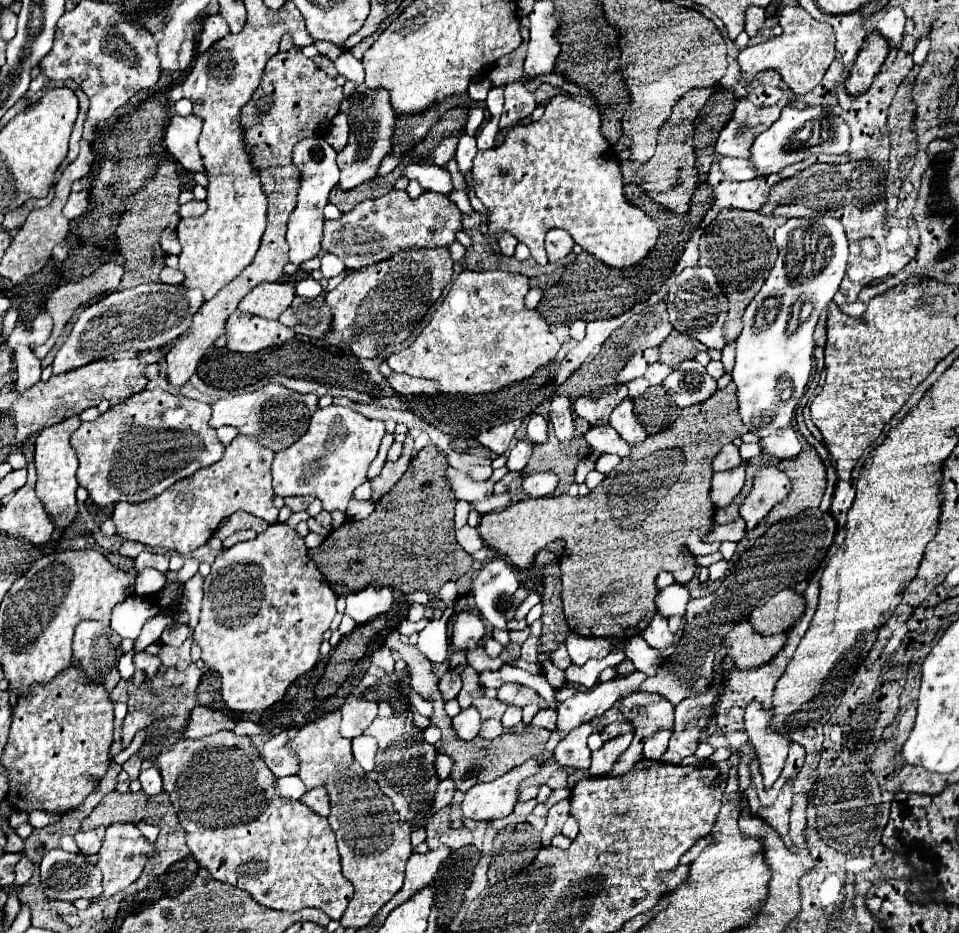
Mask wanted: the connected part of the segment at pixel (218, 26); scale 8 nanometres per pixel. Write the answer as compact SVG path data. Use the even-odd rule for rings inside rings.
M219 15L205 17L203 19L203 31L201 31L199 41L197 41L197 53L205 53L217 39L225 37L227 33L229 33L229 27L223 21L223 17L219 17Z

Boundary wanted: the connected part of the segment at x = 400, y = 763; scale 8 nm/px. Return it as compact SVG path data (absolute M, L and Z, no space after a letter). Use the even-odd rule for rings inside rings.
M391 717L391 719L376 718L367 729L365 735L372 735L379 741L379 751L375 757L375 773L379 789L393 801L395 811L399 813L403 823L421 825L429 823L429 805L431 793L435 793L439 779L433 771L433 759L437 749L427 745L423 739L423 731L415 727L413 721Z

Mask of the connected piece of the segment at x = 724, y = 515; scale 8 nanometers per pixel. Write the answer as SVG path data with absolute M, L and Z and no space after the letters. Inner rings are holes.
M733 503L731 507L727 507L727 509L721 509L719 513L715 513L715 517L713 517L719 525L723 523L723 521L733 521L733 519L739 519L739 503Z

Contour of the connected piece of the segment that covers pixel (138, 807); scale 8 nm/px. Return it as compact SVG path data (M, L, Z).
M107 793L101 803L91 811L91 815L81 823L81 831L95 829L99 825L109 827L113 823L135 823L147 821L153 825L177 825L177 813L167 797L167 793L159 793L155 797L139 793Z

